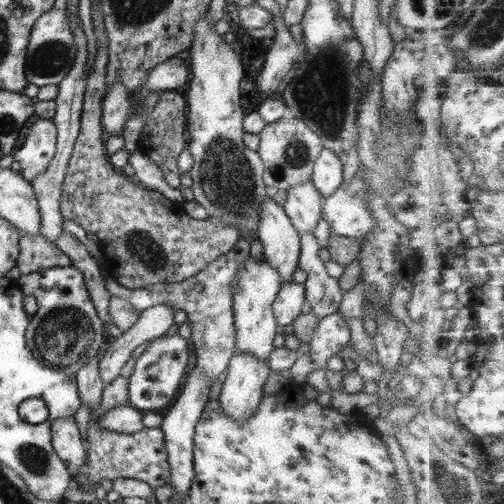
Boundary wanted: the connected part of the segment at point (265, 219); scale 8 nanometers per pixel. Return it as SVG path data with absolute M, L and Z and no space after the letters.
M271 191L268 198L260 203L257 237L263 246L263 258L280 274L282 284L290 284L294 283L292 276L300 266L301 236L296 232L292 222L286 216L284 207L277 204L272 197L273 192Z

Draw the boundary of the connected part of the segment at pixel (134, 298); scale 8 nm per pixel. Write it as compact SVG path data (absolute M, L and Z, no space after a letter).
M239 237L232 249L229 249L227 253L222 254L216 260L213 260L211 264L208 264L206 268L200 270L192 278L184 280L183 283L175 283L172 285L157 283L140 288L140 290L130 291L118 282L115 282L112 278L108 278L105 286L111 296L126 300L140 312L160 305L170 305L174 309L174 314L180 311L185 312L186 318L188 319L188 326L190 326L190 340L192 341L194 350L196 350L196 366L204 371L204 374L211 380L212 386L212 383L218 380L217 376L229 367L230 359L235 355L236 328L234 324L234 303L232 303L232 290L234 289L232 289L231 284L234 282L236 274L238 274L238 269L242 268L250 257L250 241L246 240L246 238Z

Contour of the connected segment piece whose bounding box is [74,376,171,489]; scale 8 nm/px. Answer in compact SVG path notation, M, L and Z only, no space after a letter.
M118 376L108 383L102 394L102 403L96 411L90 412L88 425L88 458L80 469L77 478L79 484L92 482L95 488L100 486L100 480L114 480L115 478L133 478L150 485L150 488L158 488L169 484L171 466L165 447L164 432L161 427L144 428L136 434L122 434L105 430L97 424L97 420L110 408L128 405L128 379Z

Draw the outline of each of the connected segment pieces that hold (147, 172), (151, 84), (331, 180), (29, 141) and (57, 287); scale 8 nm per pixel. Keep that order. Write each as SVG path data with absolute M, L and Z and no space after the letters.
M137 148L129 156L129 163L132 164L135 172L135 182L162 193L168 200L178 205L185 203L186 198L182 195L181 190L172 188L165 182L160 167L144 151Z
M172 57L158 66L154 66L143 82L144 88L154 91L176 91L184 86L190 78L186 62L180 57Z
M323 148L313 164L313 185L327 197L342 181L342 161L330 149Z
M36 117L29 124L23 139L13 153L11 169L32 182L42 174L57 151L57 128L52 119Z
M72 266L48 268L21 274L17 284L22 295L36 298L38 304L25 334L30 354L47 368L76 375L91 358L98 356L105 330L86 289L82 272Z

